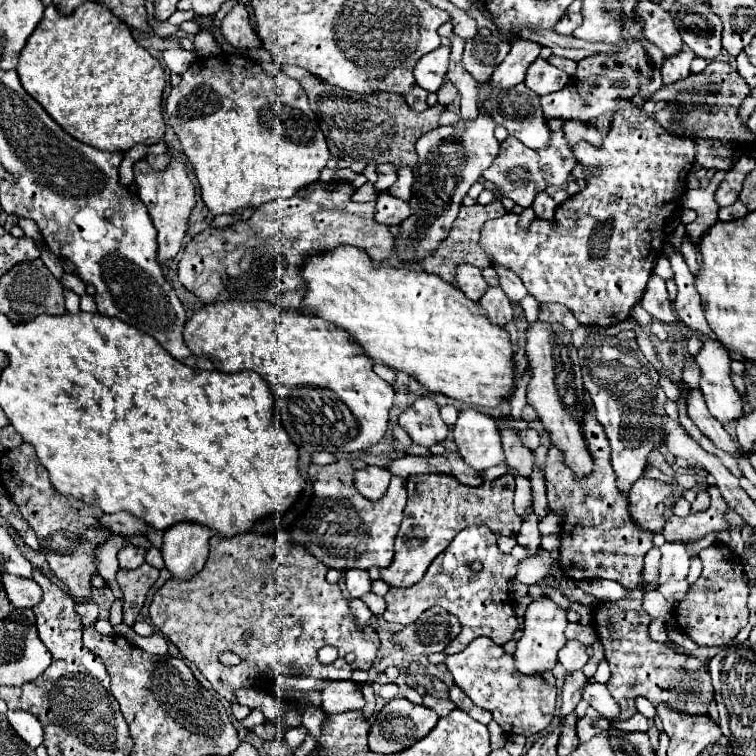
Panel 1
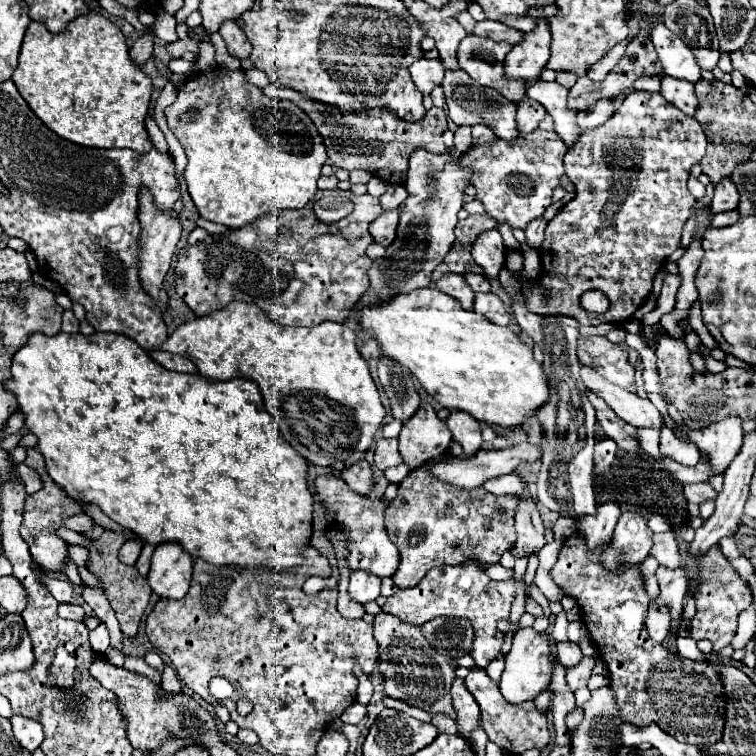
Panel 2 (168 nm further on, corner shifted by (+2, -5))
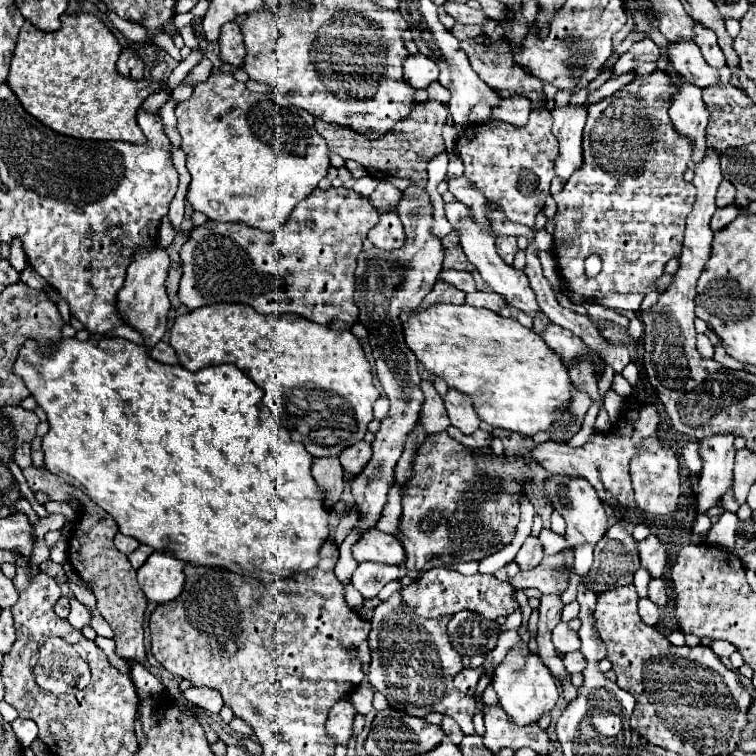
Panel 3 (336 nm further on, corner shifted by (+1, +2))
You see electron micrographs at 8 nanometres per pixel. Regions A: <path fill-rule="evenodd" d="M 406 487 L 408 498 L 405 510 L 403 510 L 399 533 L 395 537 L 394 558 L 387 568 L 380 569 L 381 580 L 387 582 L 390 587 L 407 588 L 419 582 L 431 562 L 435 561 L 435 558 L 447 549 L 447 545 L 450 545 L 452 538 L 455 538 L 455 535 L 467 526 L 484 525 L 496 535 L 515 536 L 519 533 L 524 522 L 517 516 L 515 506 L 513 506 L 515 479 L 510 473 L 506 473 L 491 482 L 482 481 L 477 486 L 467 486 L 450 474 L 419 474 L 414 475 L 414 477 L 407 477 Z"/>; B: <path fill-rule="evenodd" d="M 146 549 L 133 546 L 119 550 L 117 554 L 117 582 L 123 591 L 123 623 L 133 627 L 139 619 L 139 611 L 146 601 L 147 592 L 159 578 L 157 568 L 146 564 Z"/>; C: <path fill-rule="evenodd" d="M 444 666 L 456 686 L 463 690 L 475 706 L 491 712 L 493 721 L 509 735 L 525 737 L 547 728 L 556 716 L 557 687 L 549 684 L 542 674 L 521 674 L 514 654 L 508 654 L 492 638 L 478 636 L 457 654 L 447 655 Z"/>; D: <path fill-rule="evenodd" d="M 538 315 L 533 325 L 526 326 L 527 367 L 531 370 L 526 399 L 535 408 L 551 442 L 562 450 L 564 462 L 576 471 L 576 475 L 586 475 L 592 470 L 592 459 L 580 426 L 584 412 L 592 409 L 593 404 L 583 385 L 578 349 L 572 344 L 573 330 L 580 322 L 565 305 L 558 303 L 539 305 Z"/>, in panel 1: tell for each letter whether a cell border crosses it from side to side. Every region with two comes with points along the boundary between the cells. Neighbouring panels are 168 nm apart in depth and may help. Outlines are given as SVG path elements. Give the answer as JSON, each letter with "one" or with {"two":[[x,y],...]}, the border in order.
{"A":"one","B":{"two":[[145,563],[130,569],[117,569]]},"C":"one","D":{"two":[[538,319],[548,324],[560,324],[573,334]]}}

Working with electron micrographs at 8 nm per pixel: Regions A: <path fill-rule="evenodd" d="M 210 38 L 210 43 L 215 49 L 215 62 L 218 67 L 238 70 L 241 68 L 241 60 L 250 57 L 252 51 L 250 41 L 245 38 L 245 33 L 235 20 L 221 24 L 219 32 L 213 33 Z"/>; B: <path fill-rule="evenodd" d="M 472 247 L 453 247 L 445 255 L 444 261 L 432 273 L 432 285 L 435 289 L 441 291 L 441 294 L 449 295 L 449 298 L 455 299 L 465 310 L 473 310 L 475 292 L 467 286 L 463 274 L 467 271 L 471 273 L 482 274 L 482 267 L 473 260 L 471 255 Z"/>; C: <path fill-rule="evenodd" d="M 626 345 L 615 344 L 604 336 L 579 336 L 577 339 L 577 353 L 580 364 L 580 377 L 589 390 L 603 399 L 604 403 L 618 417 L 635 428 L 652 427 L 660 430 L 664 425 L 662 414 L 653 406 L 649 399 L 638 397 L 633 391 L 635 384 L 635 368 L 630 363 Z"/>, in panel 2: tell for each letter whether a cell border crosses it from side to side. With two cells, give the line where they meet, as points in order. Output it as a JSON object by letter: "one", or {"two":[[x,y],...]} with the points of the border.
{"A":{"two":[[219,32],[218,34],[222,38],[226,49],[240,60]]},"B":{"two":[[462,274],[445,273],[432,284]]},"C":{"two":[[581,363],[591,364],[609,381],[632,391]]}}

